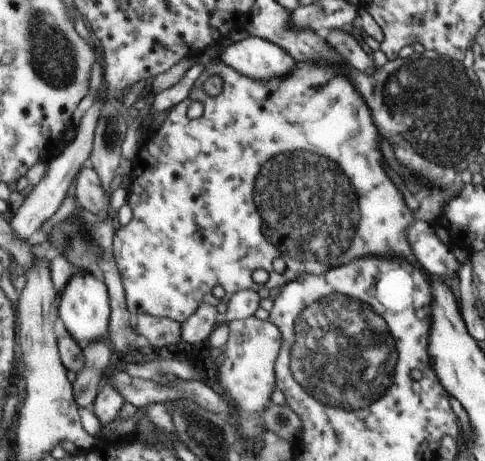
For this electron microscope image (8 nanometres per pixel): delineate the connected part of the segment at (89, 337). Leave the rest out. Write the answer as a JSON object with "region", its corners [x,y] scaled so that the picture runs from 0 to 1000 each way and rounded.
{"region":[[[159,584],[122,636],[120,675],[126,709],[134,711],[157,744],[167,738],[179,738],[179,742],[208,738],[223,714],[221,690],[227,690],[229,668],[221,659],[221,633],[216,633],[216,620],[200,612],[188,592],[192,590],[179,584]]]}

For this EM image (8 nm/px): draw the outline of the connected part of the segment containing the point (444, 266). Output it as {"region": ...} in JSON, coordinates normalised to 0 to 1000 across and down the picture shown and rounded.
{"region":[[[864,475],[849,484],[837,501],[837,514],[854,553],[885,594],[915,599],[924,610],[940,599],[946,568],[930,549],[928,529],[913,529],[901,516],[887,482]]]}

